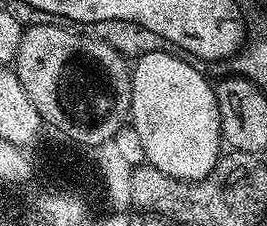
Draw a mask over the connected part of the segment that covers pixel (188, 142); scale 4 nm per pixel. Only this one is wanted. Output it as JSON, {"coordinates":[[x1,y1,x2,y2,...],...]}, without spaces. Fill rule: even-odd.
{"coordinates":[[164,51,149,53,134,60,131,67,131,109,130,122,139,138,138,146,143,147,143,155,150,166,161,169,174,179,198,181,213,170,221,158,221,140,223,129,219,124,219,106,215,100,215,88,194,67,194,62,179,55,170,55]]}

